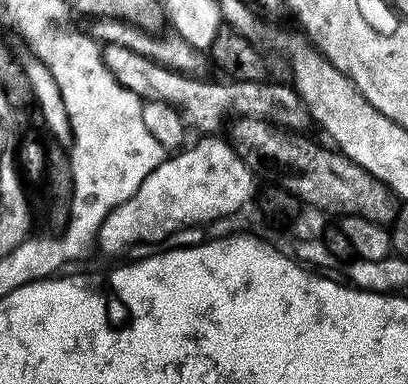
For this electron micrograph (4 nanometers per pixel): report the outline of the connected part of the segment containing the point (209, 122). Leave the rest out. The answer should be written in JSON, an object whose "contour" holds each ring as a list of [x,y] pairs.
{"contour":[[[110,42],[101,46],[101,59],[107,64],[115,80],[123,84],[123,88],[135,92],[145,102],[165,102],[168,106],[173,106],[177,109],[178,116],[185,121],[186,127],[193,129],[194,126],[201,130],[197,132],[205,136],[216,135],[220,131],[217,129],[221,125],[224,127],[230,116],[262,118],[264,122],[271,122],[289,132],[304,131],[304,126],[311,122],[303,100],[289,84],[270,80],[208,82],[208,77],[180,74],[177,70],[169,70],[157,62],[152,62],[147,56],[139,56],[139,52],[131,52],[131,48],[123,48],[123,44]]]}

